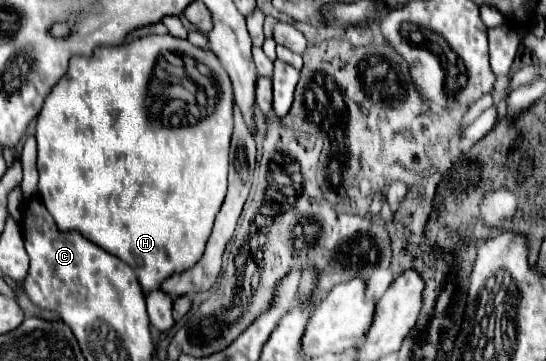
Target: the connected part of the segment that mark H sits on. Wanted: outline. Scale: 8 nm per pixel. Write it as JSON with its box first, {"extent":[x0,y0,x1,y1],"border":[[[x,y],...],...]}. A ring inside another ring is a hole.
{"extent":[35,34,235,292],"border":[[[151,34],[151,36],[141,36],[141,38],[137,38],[137,40],[133,40],[133,42],[131,42],[131,44],[119,44],[119,46],[103,46],[103,48],[97,48],[97,50],[95,50],[95,54],[93,54],[93,58],[73,58],[73,60],[71,60],[71,62],[69,62],[69,70],[67,70],[67,74],[65,74],[65,76],[63,76],[63,78],[61,78],[61,80],[59,80],[59,84],[55,84],[55,86],[53,86],[53,90],[51,90],[51,94],[49,94],[49,96],[47,96],[47,98],[45,98],[45,102],[43,102],[43,108],[41,108],[41,112],[39,112],[39,116],[37,116],[37,132],[35,132],[35,136],[37,136],[37,170],[39,170],[39,192],[41,192],[41,196],[43,196],[43,202],[45,202],[45,206],[47,206],[47,210],[49,210],[49,212],[51,212],[51,216],[53,216],[53,218],[55,218],[55,222],[57,222],[57,226],[59,226],[59,228],[61,228],[61,230],[79,230],[79,232],[81,232],[81,234],[83,234],[83,236],[87,236],[87,238],[89,238],[89,240],[91,240],[91,242],[93,242],[93,244],[97,244],[97,246],[101,246],[101,248],[103,248],[103,250],[107,250],[107,252],[109,252],[109,254],[113,254],[113,256],[117,256],[117,258],[121,258],[121,260],[123,260],[123,262],[125,262],[125,264],[129,264],[129,266],[131,266],[131,268],[133,268],[133,272],[135,272],[135,274],[137,274],[137,278],[139,278],[139,284],[141,284],[141,288],[143,288],[143,292],[153,292],[153,290],[159,290],[159,288],[161,288],[161,284],[163,284],[163,282],[165,282],[165,280],[167,280],[167,278],[169,278],[169,276],[171,276],[171,274],[177,274],[177,272],[185,272],[185,270],[189,270],[189,268],[191,268],[191,266],[193,266],[193,264],[195,264],[195,262],[197,262],[197,260],[199,260],[199,258],[201,258],[201,252],[203,252],[203,250],[205,250],[205,242],[207,242],[207,238],[209,238],[209,234],[211,234],[211,228],[213,228],[213,220],[215,220],[215,214],[217,214],[217,212],[219,212],[219,208],[221,208],[221,204],[223,204],[223,198],[225,198],[225,192],[227,192],[227,168],[229,168],[229,148],[231,148],[231,136],[233,136],[233,104],[235,104],[235,100],[233,100],[233,86],[231,86],[231,80],[229,80],[229,76],[227,76],[227,72],[225,72],[225,68],[221,68],[221,62],[219,62],[219,60],[217,60],[217,56],[213,56],[213,52],[211,52],[211,50],[203,50],[203,48],[197,48],[197,46],[193,46],[193,44],[191,44],[191,42],[189,42],[189,40],[181,40],[181,38],[175,38],[175,36],[171,36],[171,34],[163,34],[163,36],[159,36],[159,34]],[[171,44],[185,44],[185,54],[187,54],[187,56],[193,56],[193,60],[201,60],[201,62],[203,62],[203,64],[209,64],[209,70],[211,70],[211,72],[213,72],[213,76],[217,76],[217,84],[219,84],[219,88],[221,88],[221,100],[219,100],[219,102],[217,102],[217,108],[215,108],[215,112],[213,112],[213,114],[211,114],[211,116],[207,116],[207,114],[209,114],[209,112],[211,112],[211,110],[213,110],[213,108],[209,108],[209,104],[207,104],[207,110],[203,110],[203,114],[199,114],[199,116],[201,116],[201,118],[199,118],[199,116],[195,116],[195,114],[185,114],[185,108],[183,108],[183,110],[179,110],[179,108],[177,108],[177,110],[175,110],[175,108],[167,108],[167,104],[171,104],[171,98],[169,98],[169,96],[167,96],[167,94],[165,94],[165,92],[163,92],[163,88],[161,88],[161,90],[159,90],[159,88],[155,88],[155,84],[153,84],[153,80],[149,80],[149,78],[151,78],[151,72],[153,72],[153,66],[155,66],[155,60],[157,60],[157,56],[161,56],[161,52],[163,52],[163,50],[171,50]],[[149,82],[151,82],[151,94],[153,94],[153,98],[155,98],[155,108],[159,108],[159,118],[155,118],[155,110],[149,110],[149,114],[147,114],[147,86],[149,86]],[[171,118],[173,118],[173,120],[177,120],[177,122],[179,122],[179,120],[183,120],[183,122],[181,122],[181,124],[179,124],[179,126],[175,126],[175,124],[171,124]]]}

